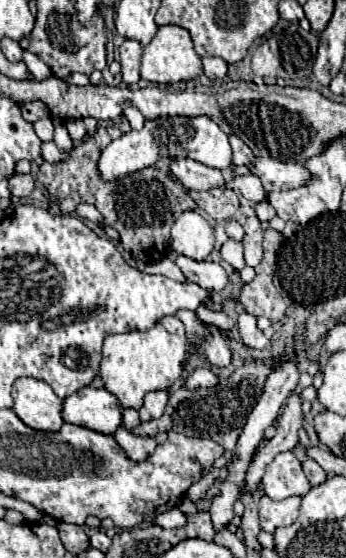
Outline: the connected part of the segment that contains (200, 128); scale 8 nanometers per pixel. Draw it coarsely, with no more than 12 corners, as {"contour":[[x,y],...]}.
{"contour":[[207,116],[145,120],[97,162],[119,180],[161,158],[231,166],[227,134]]}

